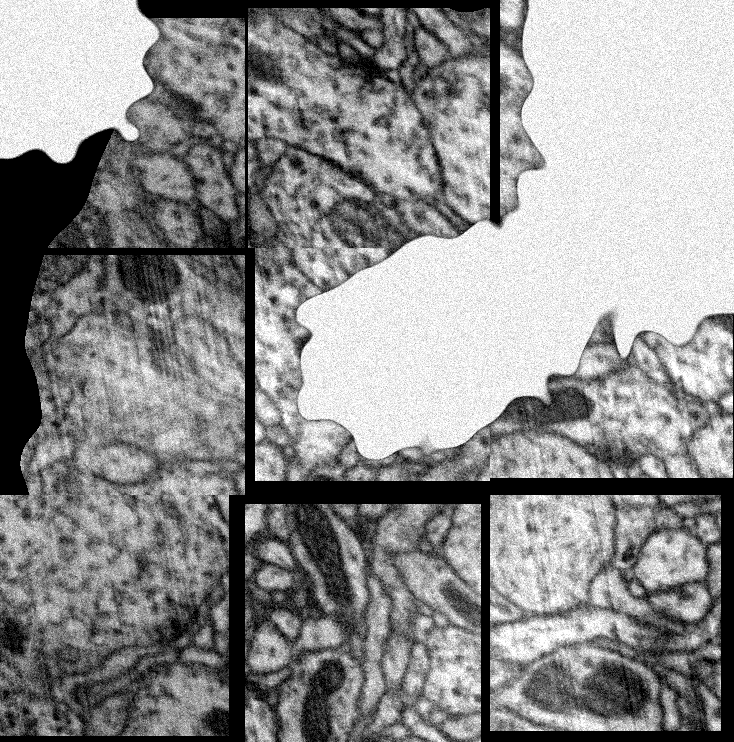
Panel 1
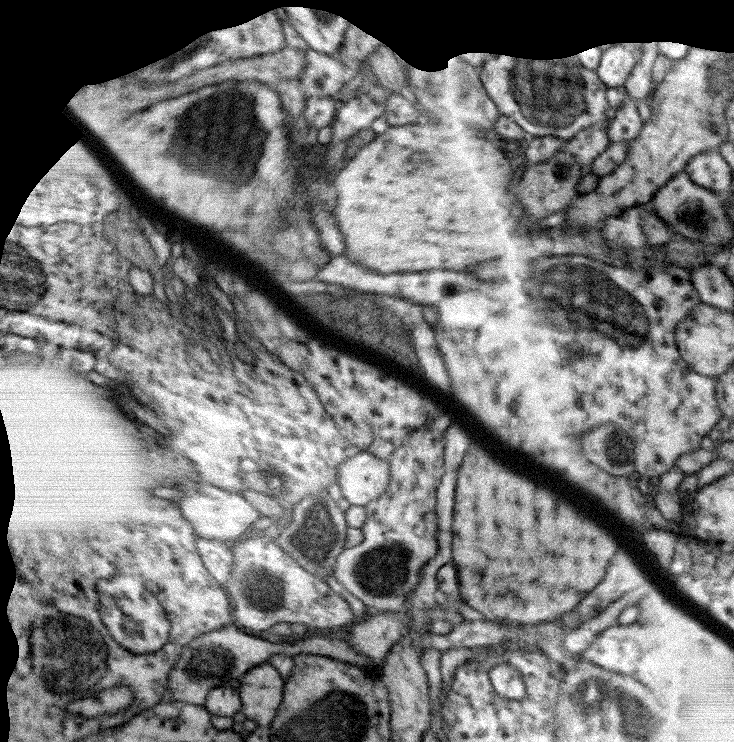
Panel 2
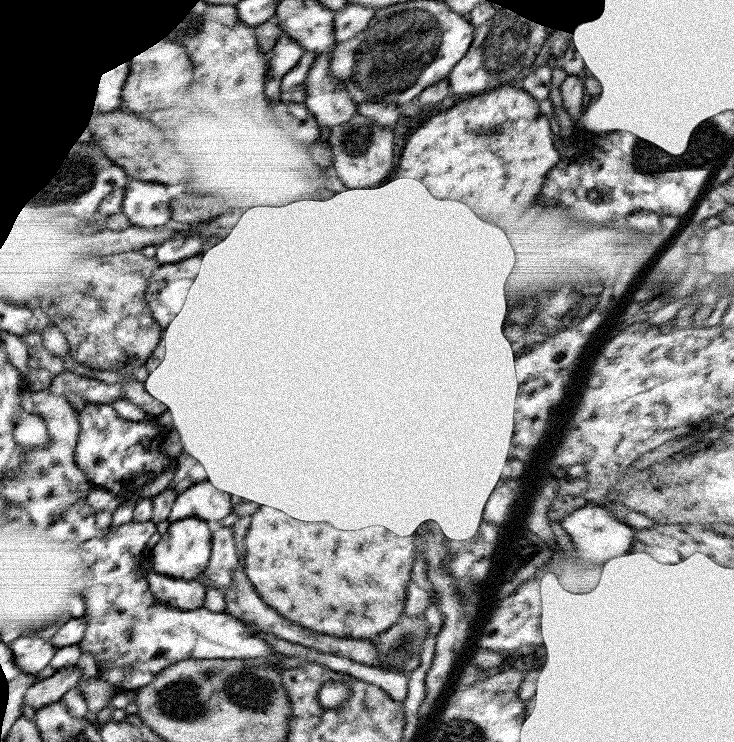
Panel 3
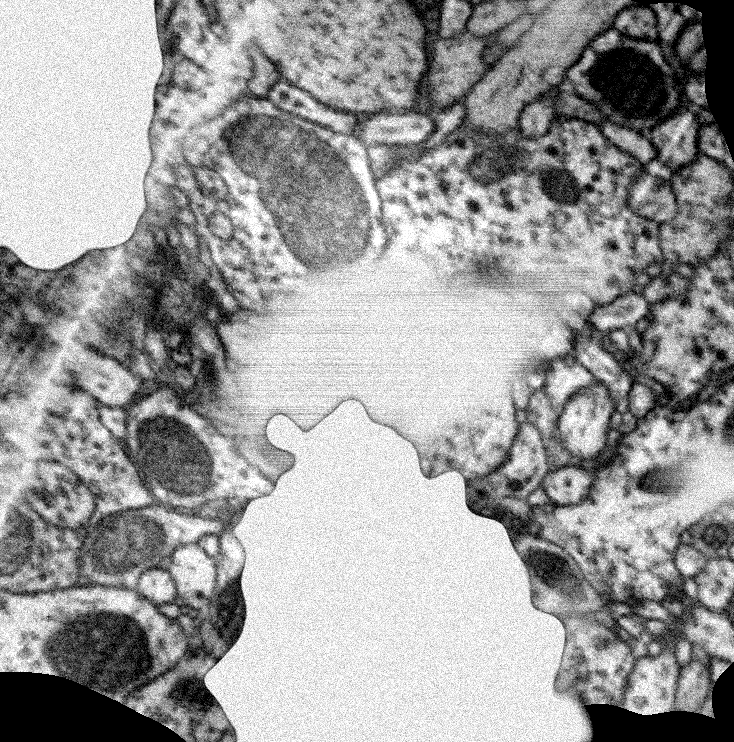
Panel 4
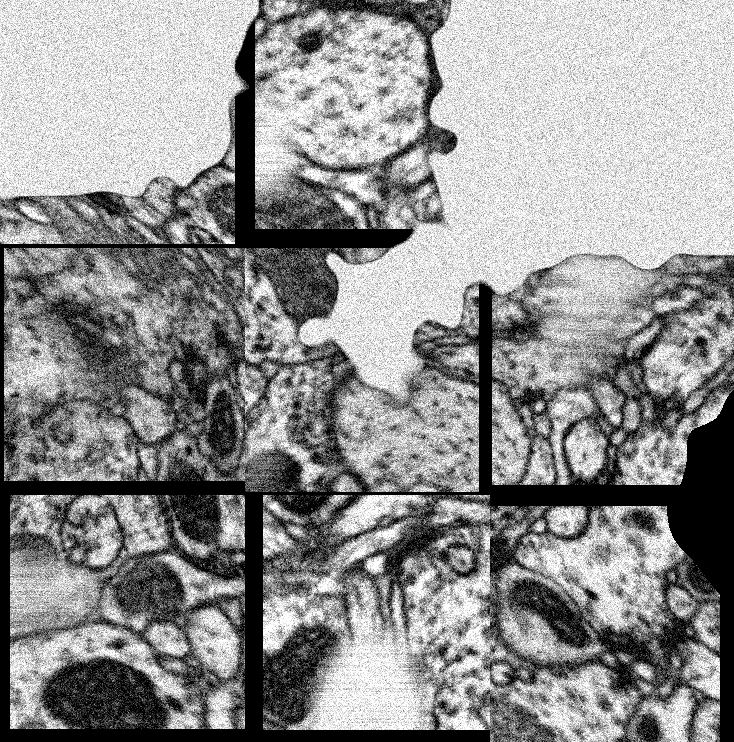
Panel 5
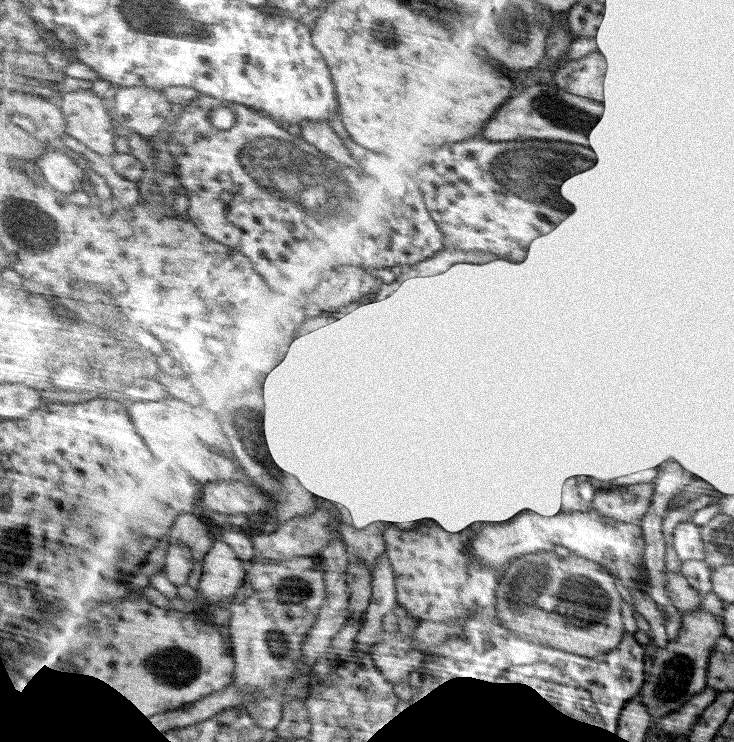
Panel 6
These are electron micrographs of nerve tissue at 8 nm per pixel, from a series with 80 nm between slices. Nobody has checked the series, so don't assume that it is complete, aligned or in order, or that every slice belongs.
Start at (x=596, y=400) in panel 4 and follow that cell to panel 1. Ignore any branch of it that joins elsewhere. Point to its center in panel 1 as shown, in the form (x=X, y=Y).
(x=671, y=558)

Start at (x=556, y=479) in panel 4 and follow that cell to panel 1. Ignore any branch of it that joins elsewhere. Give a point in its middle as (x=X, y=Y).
(x=692, y=603)

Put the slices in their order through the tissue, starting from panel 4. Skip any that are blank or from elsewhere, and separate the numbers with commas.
4, 5, 2, 3, 6, 1

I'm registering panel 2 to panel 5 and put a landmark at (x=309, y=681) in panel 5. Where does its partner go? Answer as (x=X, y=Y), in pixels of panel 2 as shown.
(x=335, y=737)

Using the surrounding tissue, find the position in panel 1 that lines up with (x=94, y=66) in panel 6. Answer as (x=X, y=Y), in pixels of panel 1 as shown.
(x=215, y=123)

